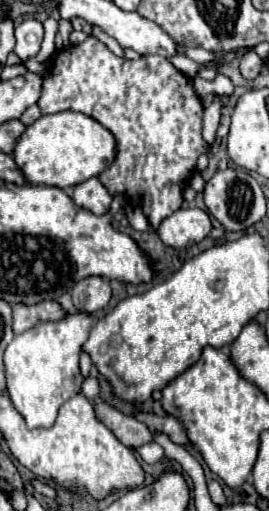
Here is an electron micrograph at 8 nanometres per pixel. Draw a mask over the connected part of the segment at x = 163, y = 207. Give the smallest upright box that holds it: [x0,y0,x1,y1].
[37,36,209,230]

